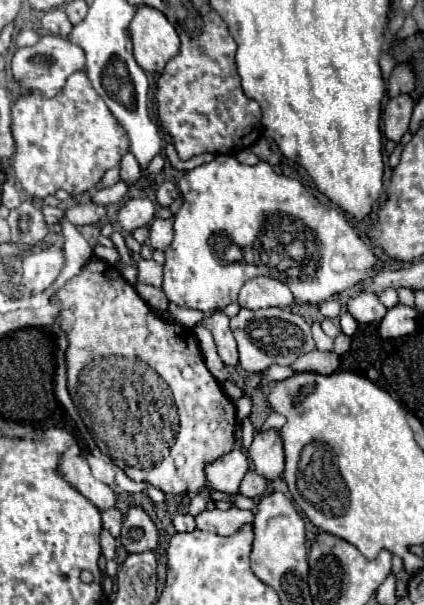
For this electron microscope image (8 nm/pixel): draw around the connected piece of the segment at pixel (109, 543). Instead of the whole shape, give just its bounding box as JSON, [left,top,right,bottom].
[101,530,115,560]

